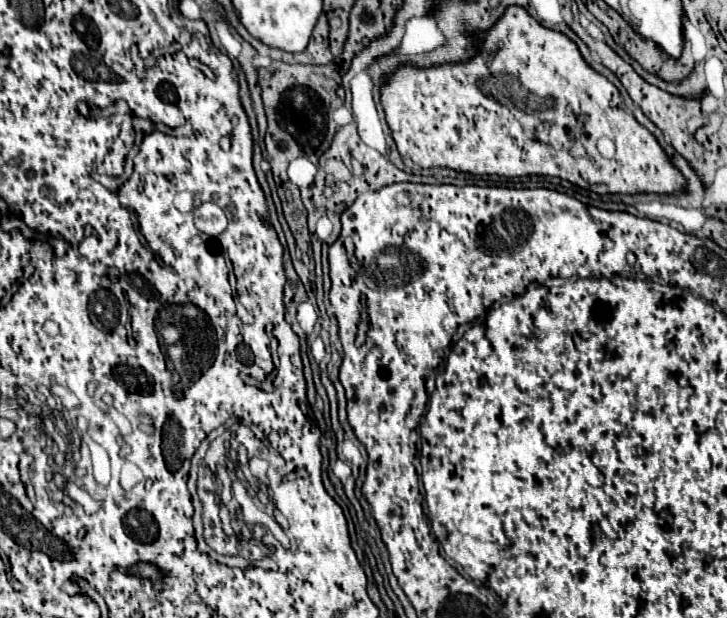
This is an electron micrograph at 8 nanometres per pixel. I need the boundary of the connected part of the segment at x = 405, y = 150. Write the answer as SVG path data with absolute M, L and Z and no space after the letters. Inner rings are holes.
M509 6L501 20L485 34L483 46L493 46L493 50L465 64L439 68L401 66L389 76L381 90L381 104L401 156L407 154L421 168L443 166L457 172L497 174L505 178L557 176L597 194L675 194L683 190L685 178L669 162L653 134L631 112L627 114L619 90L585 64L577 46L567 36L543 28L527 10ZM501 46L507 46L507 54L499 50ZM601 136L611 138L617 146L617 154L611 160L603 158L597 150Z

